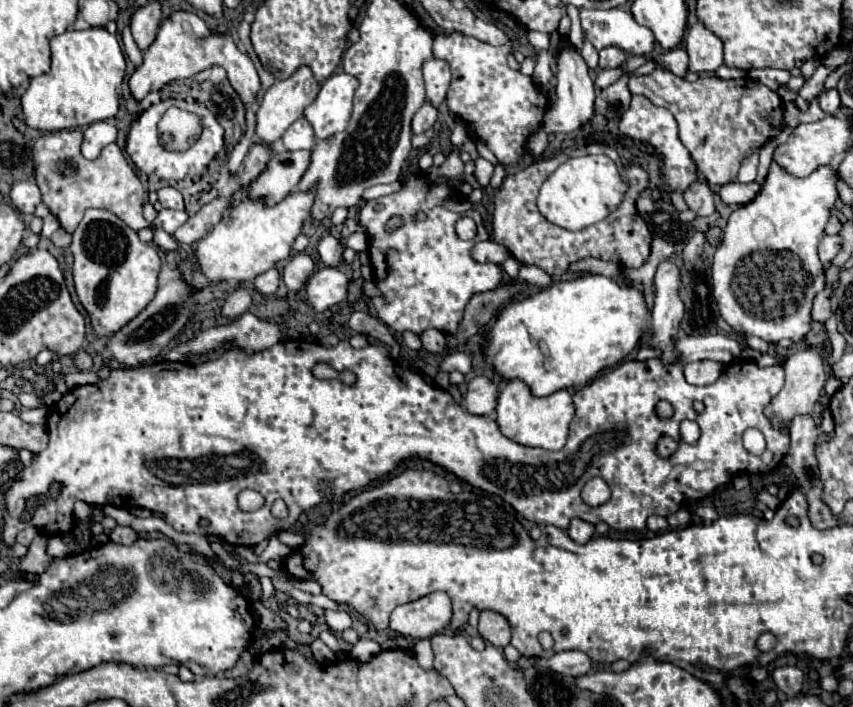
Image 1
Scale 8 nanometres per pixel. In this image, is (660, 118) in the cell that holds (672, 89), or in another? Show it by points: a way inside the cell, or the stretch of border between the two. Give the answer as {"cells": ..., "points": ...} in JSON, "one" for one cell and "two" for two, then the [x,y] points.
{"cells":"two","points":[[633,95],[647,96],[656,106],[667,108],[677,120],[680,140],[687,148]]}

